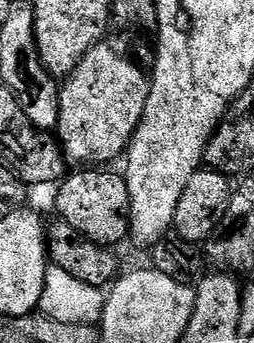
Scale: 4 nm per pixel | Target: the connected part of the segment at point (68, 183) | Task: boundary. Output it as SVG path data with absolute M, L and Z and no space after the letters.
M87 167L83 173L75 173L66 178L58 186L59 194L55 197L55 209L63 216L72 234L86 237L87 240L115 247L118 241L127 241L129 237L129 218L131 204L127 182L122 176L115 173L103 173L102 168Z

